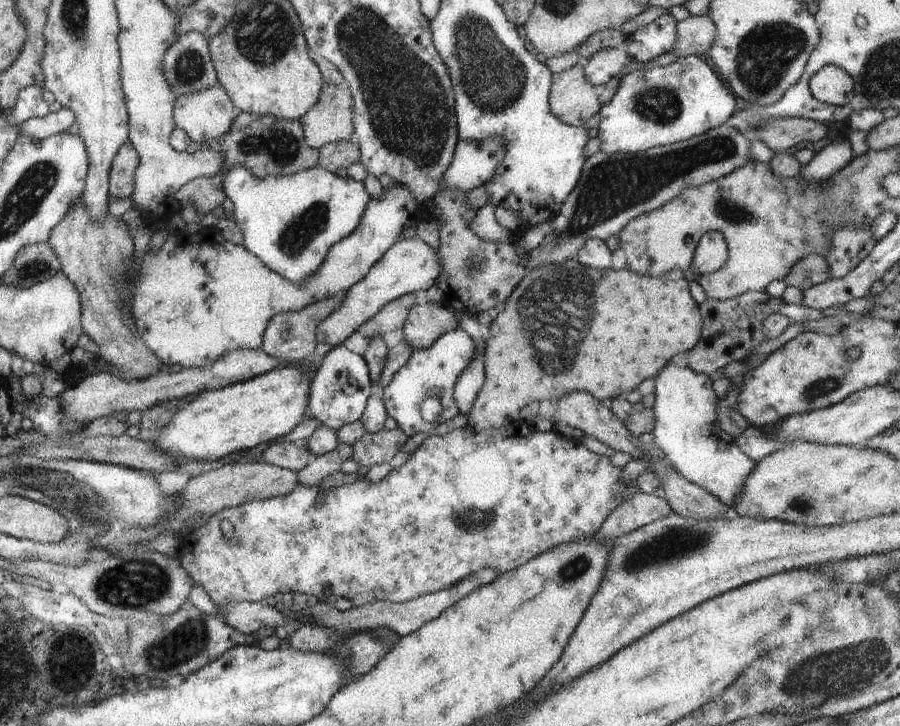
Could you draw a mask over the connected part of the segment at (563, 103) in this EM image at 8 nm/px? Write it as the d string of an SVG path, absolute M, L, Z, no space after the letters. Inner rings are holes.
M583 63L553 74L549 96L552 114L570 126L588 122L601 106L594 87L584 76Z

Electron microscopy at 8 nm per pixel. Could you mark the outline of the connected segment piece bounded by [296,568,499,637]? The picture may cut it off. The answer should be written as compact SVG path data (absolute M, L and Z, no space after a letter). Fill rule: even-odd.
M485 568L484 570L475 572L472 576L468 576L468 578L464 578L462 582L459 582L456 586L452 586L452 588L448 590L419 596L404 604L391 603L388 601L374 602L374 604L366 604L366 606L353 606L350 610L342 612L330 606L330 602L319 602L315 606L308 606L308 608L305 608L301 612L297 612L296 616L299 619L300 625L320 624L320 626L324 626L324 628L338 630L338 632L342 632L342 634L350 634L354 630L375 630L379 627L388 627L401 637L416 632L421 626L434 620L437 616L440 616L441 612L448 610L450 606L456 604L460 598L468 596L472 590L482 588L482 586L488 586L488 584L496 580L498 576L498 572L494 572L494 570L490 570L490 568Z

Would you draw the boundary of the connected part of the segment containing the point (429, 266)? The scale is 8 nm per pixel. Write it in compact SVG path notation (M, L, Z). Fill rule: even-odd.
M418 236L400 240L384 252L384 256L372 265L368 274L360 282L345 292L344 300L340 308L336 308L328 318L314 328L314 336L317 342L326 343L333 348L343 344L357 329L368 322L385 304L392 302L392 299L400 298L406 294L414 294L418 290L428 290L436 284L438 276L442 272L440 258L437 250L426 244Z

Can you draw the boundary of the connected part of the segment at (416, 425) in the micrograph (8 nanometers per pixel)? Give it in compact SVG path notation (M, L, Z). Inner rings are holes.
M460 328L443 334L428 350L413 350L406 366L403 366L392 382L384 389L382 402L388 413L389 420L396 420L398 429L402 430L408 438L426 432L430 437L436 432L436 427L446 420L452 420L460 414L454 400L454 389L458 377L472 364L476 358L476 346L474 340L468 336L465 330ZM428 398L438 400L442 406L442 413L436 422L429 423L420 414L420 404Z

